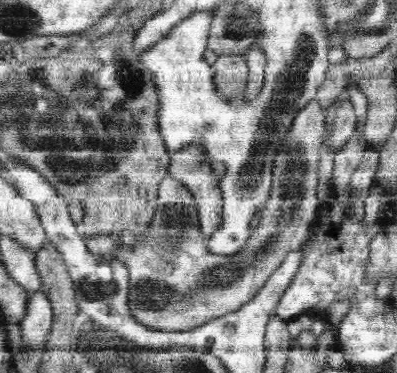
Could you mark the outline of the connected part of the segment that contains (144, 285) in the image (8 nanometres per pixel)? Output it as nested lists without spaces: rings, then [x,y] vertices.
[[[317,100],[297,112],[293,124],[285,138],[277,148],[277,156],[273,160],[273,182],[270,196],[261,207],[261,220],[258,227],[252,230],[246,246],[232,255],[216,255],[206,248],[205,237],[210,237],[222,223],[223,199],[218,182],[221,175],[214,173],[216,164],[208,152],[200,146],[189,145],[177,152],[170,153],[168,174],[161,180],[158,188],[157,208],[148,229],[136,236],[135,244],[131,248],[121,244],[118,234],[97,235],[85,238],[87,249],[93,254],[107,259],[122,262],[130,276],[129,309],[131,315],[144,327],[153,330],[181,332],[186,331],[220,316],[235,312],[247,304],[267,279],[285,260],[291,250],[302,249],[309,236],[309,232],[316,226],[318,209],[318,166],[320,163],[321,144],[330,148],[331,152],[339,152],[349,138],[356,132],[357,116],[350,100],[345,100],[336,110],[331,128],[325,134],[326,112]]]

